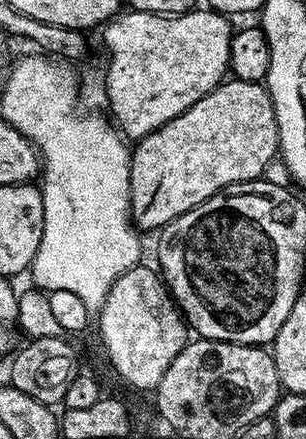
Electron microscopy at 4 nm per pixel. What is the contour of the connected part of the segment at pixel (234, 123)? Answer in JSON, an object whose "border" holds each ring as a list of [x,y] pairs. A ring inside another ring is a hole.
{"border":[[[233,77],[227,78],[225,81],[219,83],[216,89],[212,89],[212,93],[200,97],[200,101],[196,101],[196,105],[192,105],[192,109],[180,113],[180,117],[172,117],[172,121],[168,121],[160,129],[148,133],[133,144],[130,156],[130,218],[133,219],[134,225],[138,228],[139,232],[146,233],[146,231],[154,230],[154,232],[157,232],[159,229],[167,227],[176,217],[188,213],[188,209],[192,209],[196,205],[208,201],[208,197],[212,197],[217,191],[223,191],[226,187],[231,187],[244,181],[263,178],[265,166],[278,154],[276,109],[272,105],[272,97],[269,91],[266,90],[262,83],[249,83],[248,81],[240,81]]]}

